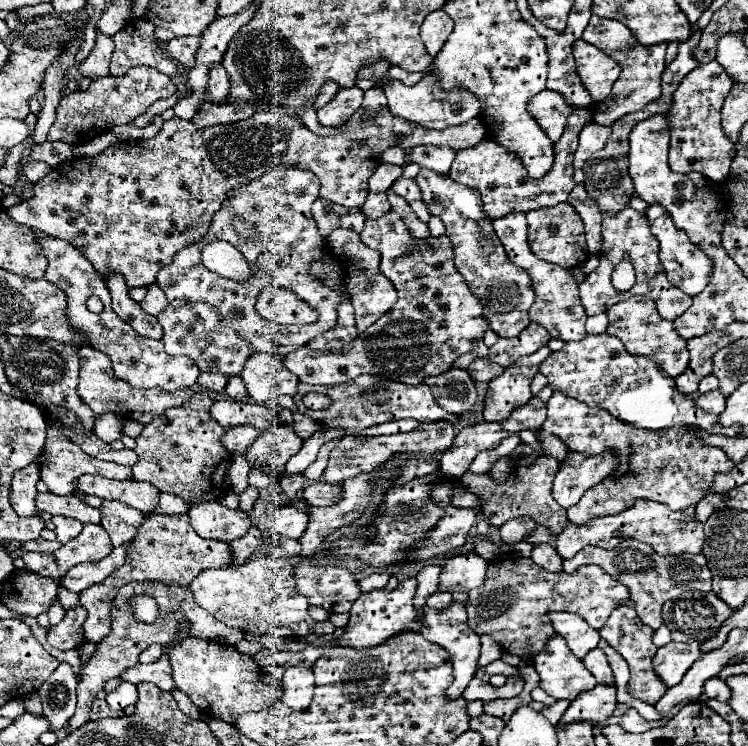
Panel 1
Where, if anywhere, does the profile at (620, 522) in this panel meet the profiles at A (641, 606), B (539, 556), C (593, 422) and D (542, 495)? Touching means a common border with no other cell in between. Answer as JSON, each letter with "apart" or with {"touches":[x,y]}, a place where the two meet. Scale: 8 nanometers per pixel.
{"A":{"touches":[637,540]},"B":{"touches":[558,554]},"C":{"touches":[632,506]},"D":{"touches":[563,529]}}

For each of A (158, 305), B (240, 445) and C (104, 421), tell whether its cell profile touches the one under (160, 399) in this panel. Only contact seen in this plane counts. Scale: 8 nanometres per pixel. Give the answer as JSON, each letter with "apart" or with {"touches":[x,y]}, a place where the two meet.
{"A":"apart","B":"apart","C":{"touches":[111,412]}}

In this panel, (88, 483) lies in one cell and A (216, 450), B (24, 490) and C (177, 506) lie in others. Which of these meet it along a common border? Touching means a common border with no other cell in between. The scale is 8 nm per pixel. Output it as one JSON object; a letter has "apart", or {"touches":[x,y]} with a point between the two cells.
{"A":{"touches":[148,483]},"B":"apart","C":{"touches":[158,502]}}

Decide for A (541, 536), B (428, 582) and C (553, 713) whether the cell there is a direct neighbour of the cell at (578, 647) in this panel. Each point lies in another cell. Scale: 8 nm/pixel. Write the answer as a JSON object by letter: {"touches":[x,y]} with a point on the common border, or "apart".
{"A":"apart","B":"apart","C":"apart"}

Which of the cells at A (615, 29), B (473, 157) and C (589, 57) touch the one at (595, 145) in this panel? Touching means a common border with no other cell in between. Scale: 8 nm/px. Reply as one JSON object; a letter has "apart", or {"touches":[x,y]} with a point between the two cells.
{"A":{"touches":[601,124]},"B":{"touches":[577,144]},"C":"apart"}

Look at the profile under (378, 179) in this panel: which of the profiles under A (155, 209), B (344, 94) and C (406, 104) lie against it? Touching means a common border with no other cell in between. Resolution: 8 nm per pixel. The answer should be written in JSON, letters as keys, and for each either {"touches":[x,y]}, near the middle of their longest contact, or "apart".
{"A":{"touches":[371,175]},"B":"apart","C":"apart"}

